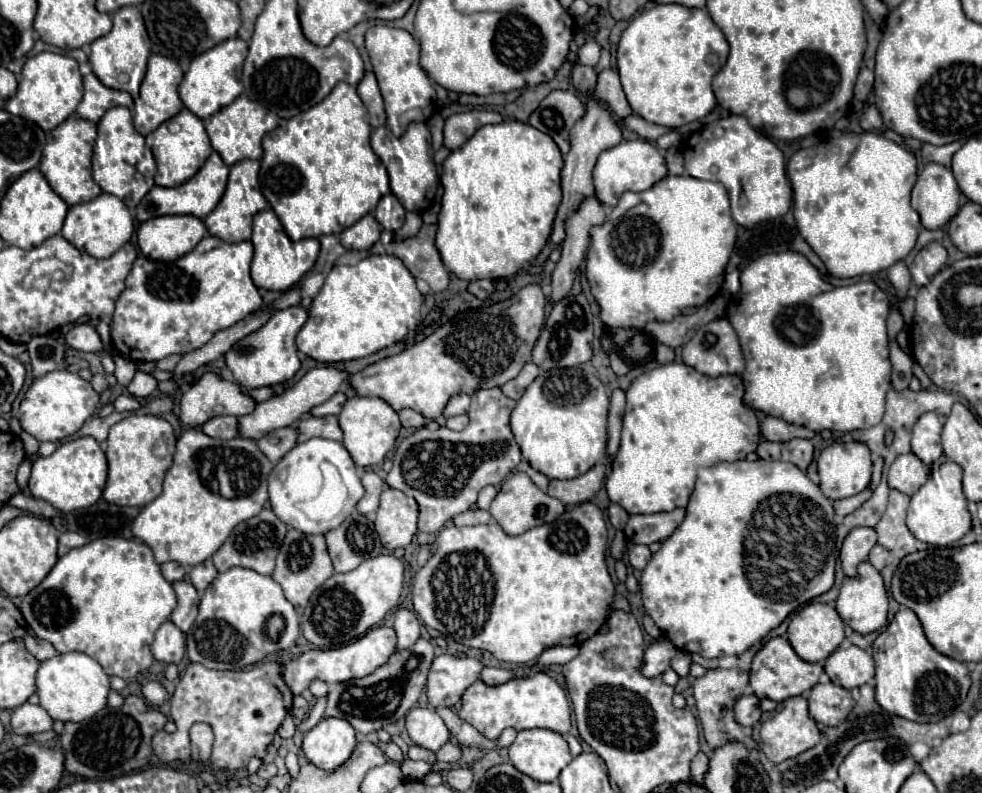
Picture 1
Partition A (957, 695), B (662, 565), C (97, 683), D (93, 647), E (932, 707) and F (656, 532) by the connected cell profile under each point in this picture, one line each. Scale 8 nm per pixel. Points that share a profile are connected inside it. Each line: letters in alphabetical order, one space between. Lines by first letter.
A E
B
C
D
F

